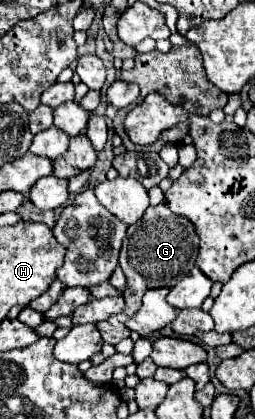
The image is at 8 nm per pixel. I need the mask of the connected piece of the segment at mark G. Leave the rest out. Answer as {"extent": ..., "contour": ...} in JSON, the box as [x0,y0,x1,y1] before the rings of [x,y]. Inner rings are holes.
{"extent":[119,204,200,320],"contour":[[[167,204],[149,206],[141,222],[135,222],[127,228],[127,236],[119,256],[119,266],[127,278],[127,286],[123,290],[125,320],[131,318],[141,308],[141,298],[145,290],[175,286],[185,274],[189,274],[189,270],[195,266],[199,242],[200,239],[193,224],[187,218],[173,214],[167,208]]]}

